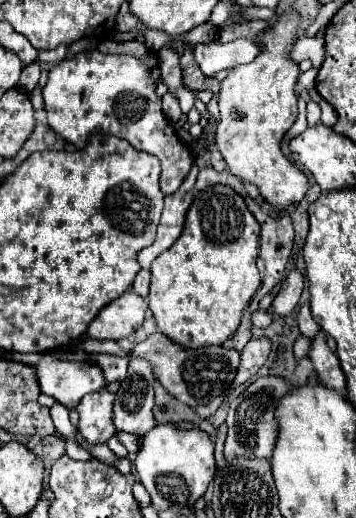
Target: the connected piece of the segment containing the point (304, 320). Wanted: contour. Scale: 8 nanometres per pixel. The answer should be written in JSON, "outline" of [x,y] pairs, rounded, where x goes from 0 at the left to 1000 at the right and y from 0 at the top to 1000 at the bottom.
{"outline":[[[843,589],[843,600],[837,600],[837,631],[843,631],[843,639],[848,639],[865,654],[876,654],[876,647],[899,639],[893,624],[882,620],[882,612],[876,612],[876,604],[871,604],[871,589]]]}

